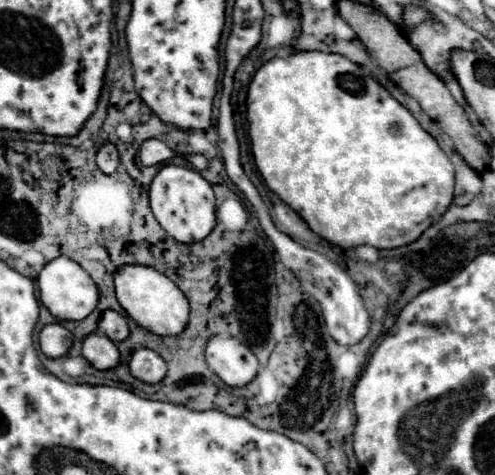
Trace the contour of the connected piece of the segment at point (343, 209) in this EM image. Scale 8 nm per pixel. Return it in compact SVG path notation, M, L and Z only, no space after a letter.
M307 51L307 53L295 53L289 55L287 59L275 57L267 61L253 77L249 85L249 95L247 95L247 119L249 119L249 135L251 135L251 147L253 147L253 157L259 173L263 175L267 187L277 193L293 211L297 211L311 231L325 241L339 245L343 249L355 249L359 245L371 245L377 249L395 249L395 247L405 247L413 241L417 241L425 229L429 229L435 219L443 217L443 213L449 209L453 201L453 163L445 155L445 151L437 145L437 141L419 125L419 121L395 99L389 95L389 91L379 85L365 69L355 63L351 63L343 55L335 53L321 53L321 51Z

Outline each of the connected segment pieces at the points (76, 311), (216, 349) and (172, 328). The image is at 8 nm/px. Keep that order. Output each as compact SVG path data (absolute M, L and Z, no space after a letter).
M57 257L51 263L43 267L43 271L37 277L41 303L55 315L59 321L81 321L91 311L95 311L99 301L99 289L93 283L93 279L83 271L83 267L69 257Z
M211 337L207 343L205 357L209 369L229 387L245 387L257 375L257 357L235 337Z
M123 265L115 273L117 301L129 317L155 335L181 335L189 323L189 303L183 291L163 273L145 265Z

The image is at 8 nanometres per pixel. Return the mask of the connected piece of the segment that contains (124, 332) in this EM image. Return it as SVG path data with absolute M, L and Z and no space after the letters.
M105 311L101 321L99 321L99 333L107 335L111 341L119 343L123 339L129 337L129 325L127 319L123 315L119 315L117 311Z

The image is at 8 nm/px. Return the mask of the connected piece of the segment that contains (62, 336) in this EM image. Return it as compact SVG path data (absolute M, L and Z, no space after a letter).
M51 323L41 329L39 343L41 343L41 351L47 357L53 357L53 359L63 357L73 343L73 333L59 323Z

